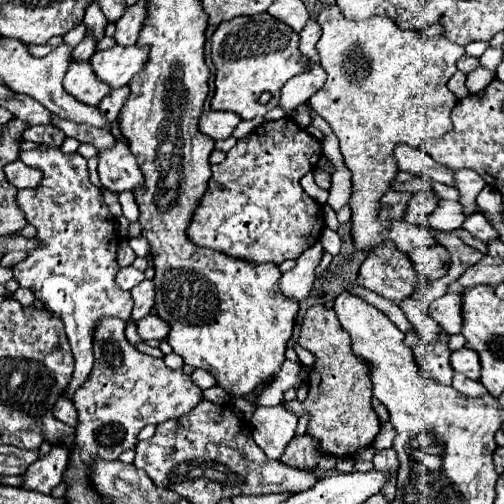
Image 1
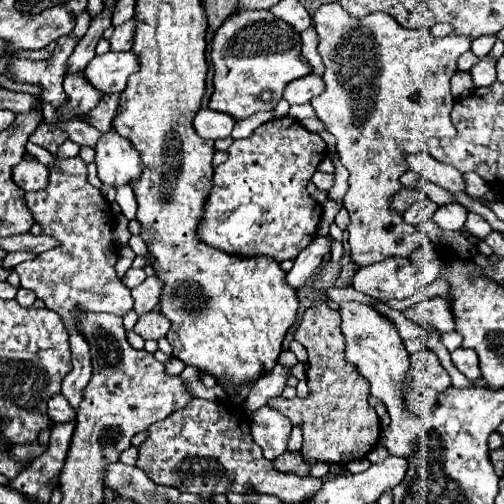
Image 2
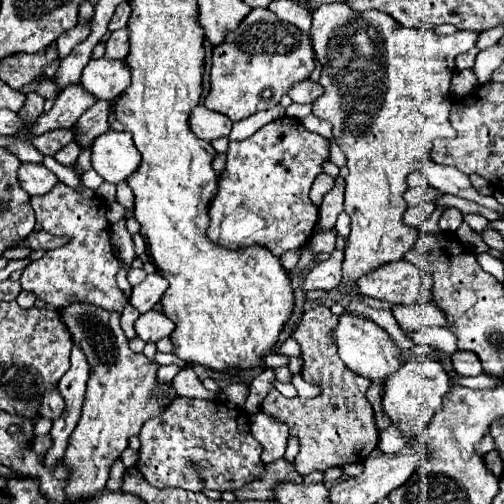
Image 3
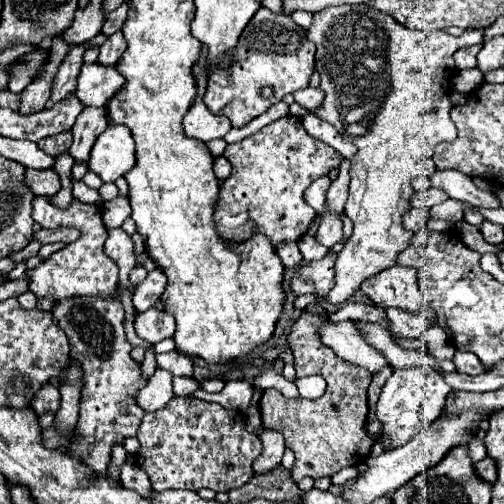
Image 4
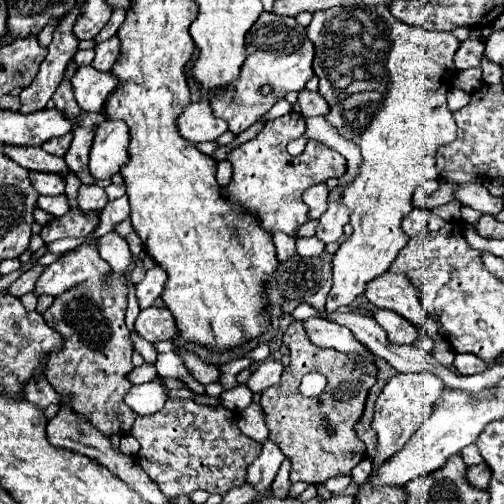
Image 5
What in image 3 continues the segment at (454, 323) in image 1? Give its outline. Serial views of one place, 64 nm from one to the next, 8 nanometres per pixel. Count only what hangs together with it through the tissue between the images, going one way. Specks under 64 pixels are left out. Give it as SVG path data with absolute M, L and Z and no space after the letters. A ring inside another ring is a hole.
M428 300L424 304L412 304L412 306L396 306L392 314L402 330L422 330L428 326L448 328L448 320L442 308L434 300Z

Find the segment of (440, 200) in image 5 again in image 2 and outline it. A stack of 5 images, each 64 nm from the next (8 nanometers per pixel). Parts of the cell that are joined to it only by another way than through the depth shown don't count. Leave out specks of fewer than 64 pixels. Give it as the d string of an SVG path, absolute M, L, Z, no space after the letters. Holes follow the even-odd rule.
M402 188L400 192L396 192L396 194L392 196L392 200L390 200L390 210L402 214L408 206L412 206L416 200L420 200L420 198L424 198L424 196L426 196L426 194L424 194L422 190Z

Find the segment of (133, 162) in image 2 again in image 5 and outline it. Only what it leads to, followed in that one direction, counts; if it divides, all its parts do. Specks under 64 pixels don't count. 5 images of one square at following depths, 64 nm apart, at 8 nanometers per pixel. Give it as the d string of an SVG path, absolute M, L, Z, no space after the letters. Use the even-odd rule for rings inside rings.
M104 120L96 128L96 136L90 150L90 174L96 180L110 180L128 164L130 132L120 120Z

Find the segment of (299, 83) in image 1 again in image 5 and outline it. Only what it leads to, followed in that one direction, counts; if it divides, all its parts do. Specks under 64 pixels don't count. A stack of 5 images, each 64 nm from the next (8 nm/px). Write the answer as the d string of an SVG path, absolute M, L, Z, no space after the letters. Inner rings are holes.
M302 90L298 94L298 104L300 104L300 112L304 116L324 116L328 112L328 104L324 102L320 92Z

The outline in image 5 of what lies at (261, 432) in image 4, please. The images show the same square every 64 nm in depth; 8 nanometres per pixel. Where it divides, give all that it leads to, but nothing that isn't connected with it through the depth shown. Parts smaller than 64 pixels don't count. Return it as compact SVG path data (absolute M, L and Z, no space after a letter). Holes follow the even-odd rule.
M266 438L262 444L262 454L250 464L248 468L248 476L246 480L258 490L258 492L266 492L274 480L274 476L278 474L278 468L284 460L284 454L280 450L280 446Z

